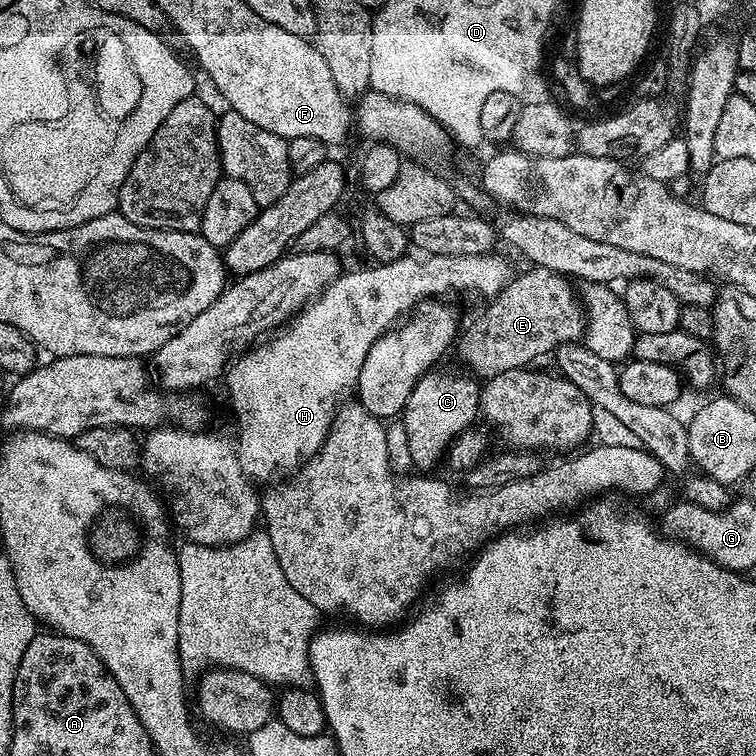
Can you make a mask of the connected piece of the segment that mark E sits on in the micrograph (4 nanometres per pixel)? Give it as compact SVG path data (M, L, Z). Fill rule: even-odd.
M532 266L526 270L528 271L517 273L510 279L506 287L491 299L491 305L482 316L465 335L461 335L460 356L467 362L470 368L468 370L479 379L485 380L506 370L527 367L534 362L536 356L553 353L560 344L577 343L584 335L586 317L575 287L570 286L571 281L560 273L545 268Z

